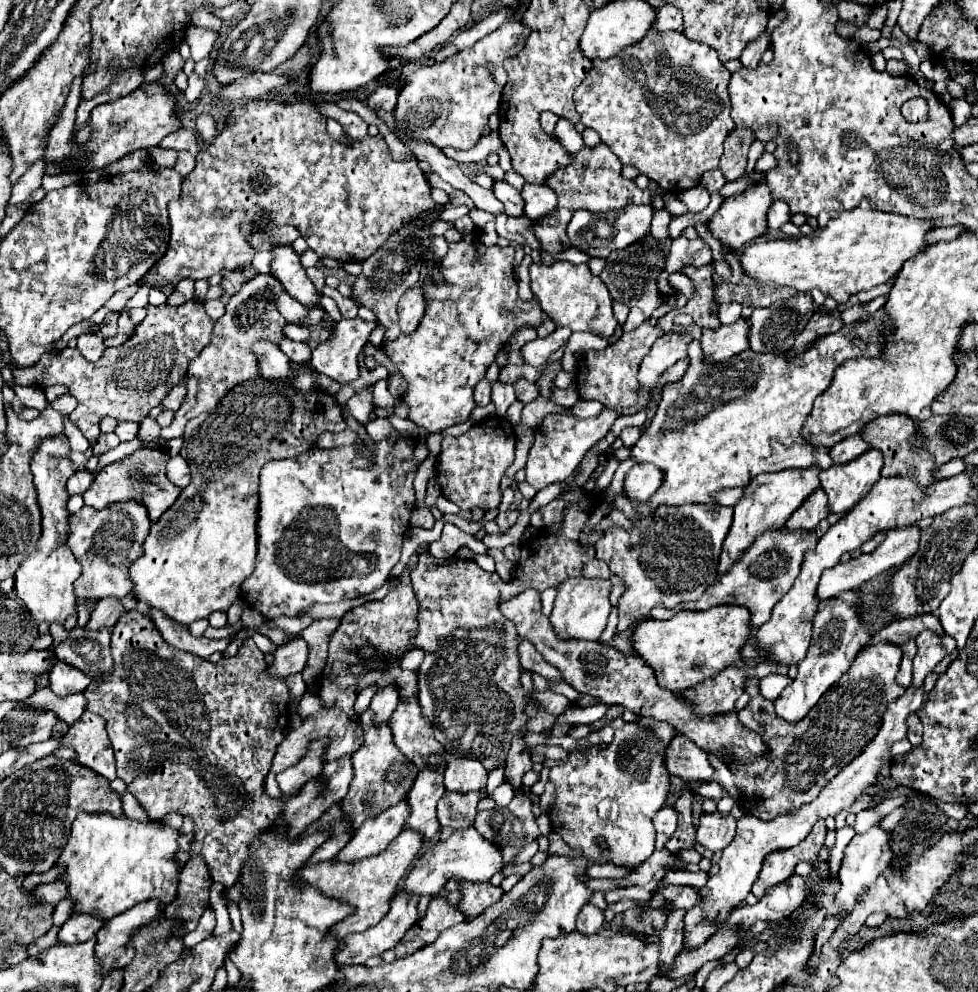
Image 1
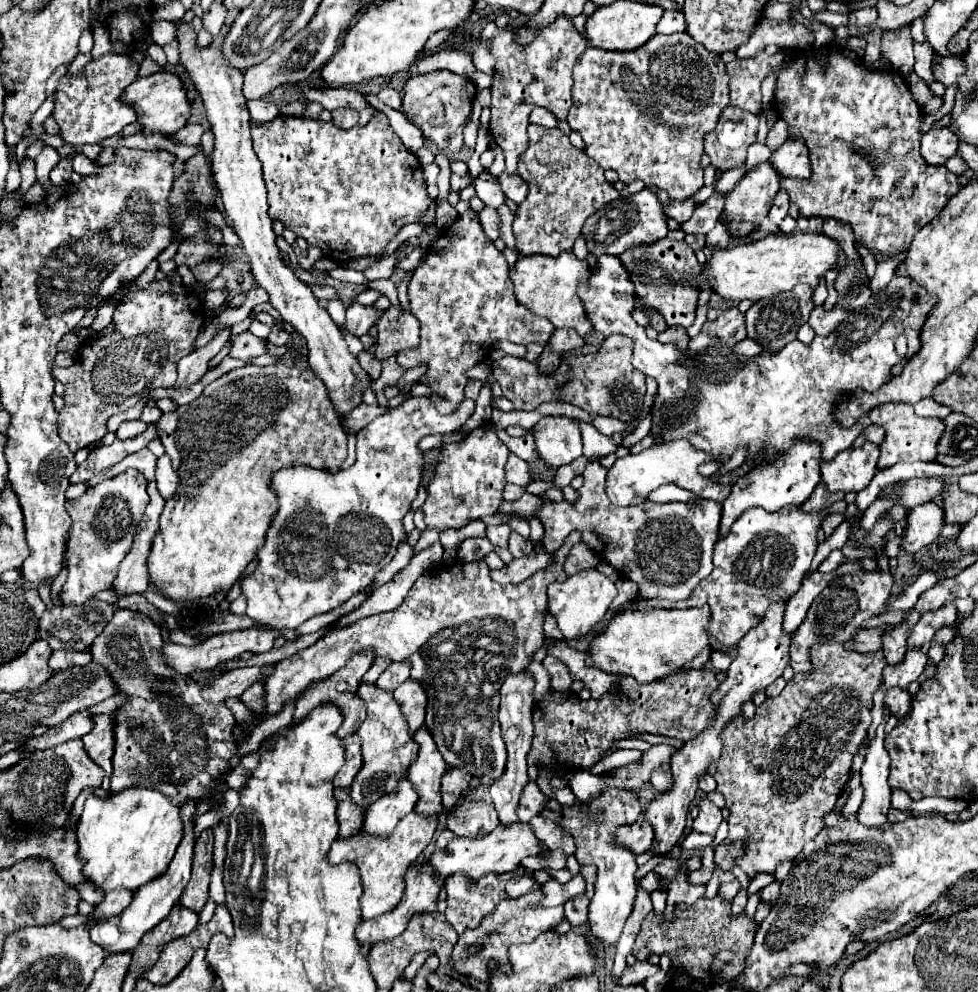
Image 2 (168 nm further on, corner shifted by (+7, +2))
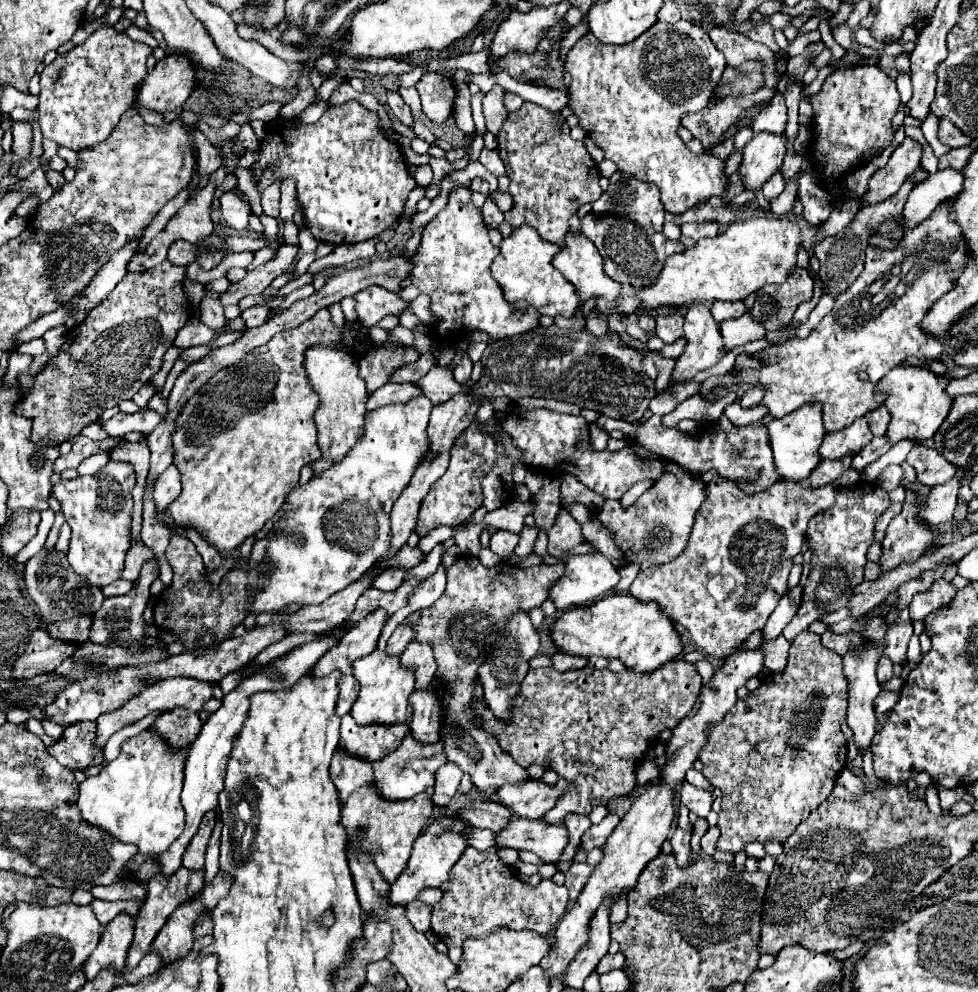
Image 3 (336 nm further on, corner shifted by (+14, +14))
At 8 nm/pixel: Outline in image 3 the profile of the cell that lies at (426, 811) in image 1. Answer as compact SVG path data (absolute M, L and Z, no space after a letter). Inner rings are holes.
M432 683L428 685L428 689L414 691L410 695L410 705L414 709L410 719L410 733L414 739L426 743L434 743L440 739L440 723L444 719L440 695L432 693L430 687Z

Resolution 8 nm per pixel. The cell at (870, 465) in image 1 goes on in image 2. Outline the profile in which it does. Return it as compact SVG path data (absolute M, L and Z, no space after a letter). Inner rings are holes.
M863 443L857 449L847 449L831 461L821 461L821 479L829 493L859 493L875 475L879 447Z

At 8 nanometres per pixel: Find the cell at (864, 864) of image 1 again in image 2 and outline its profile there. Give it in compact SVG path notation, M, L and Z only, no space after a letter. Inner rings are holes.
M879 725L875 739L867 747L865 761L861 765L861 787L863 803L857 811L857 821L865 827L879 827L887 823L887 811L891 807L889 777L889 755L885 751L885 731Z

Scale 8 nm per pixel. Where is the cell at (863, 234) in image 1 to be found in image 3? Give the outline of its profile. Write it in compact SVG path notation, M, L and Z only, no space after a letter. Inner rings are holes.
M746 217L728 225L728 229L712 239L700 239L694 247L684 253L668 257L660 277L656 277L654 285L640 289L640 309L650 313L660 307L688 307L692 303L712 303L712 301L740 301L750 293L762 289L770 283L784 283L786 277L796 267L796 251L800 247L800 227L796 221L788 217Z

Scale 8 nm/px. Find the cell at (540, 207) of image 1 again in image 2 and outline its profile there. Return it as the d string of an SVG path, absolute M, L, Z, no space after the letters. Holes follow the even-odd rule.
M501 173L499 175L499 185L503 189L503 193L515 201L517 205L521 205L527 197L527 183L519 177L519 175L509 175L509 173Z

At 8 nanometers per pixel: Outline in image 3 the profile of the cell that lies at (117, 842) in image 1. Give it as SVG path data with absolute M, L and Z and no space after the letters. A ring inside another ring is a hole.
M154 727L122 743L118 759L110 761L96 777L80 783L78 807L82 817L124 843L134 843L140 853L158 857L184 829L184 809L180 803L186 749L170 749Z

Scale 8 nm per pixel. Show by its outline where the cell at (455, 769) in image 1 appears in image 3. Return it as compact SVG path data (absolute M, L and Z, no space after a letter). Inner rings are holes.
M446 763L438 775L436 775L436 785L434 785L434 795L432 795L432 803L436 807L446 807L454 793L458 791L458 785L460 785L460 779L462 779L462 771L454 765L454 763Z

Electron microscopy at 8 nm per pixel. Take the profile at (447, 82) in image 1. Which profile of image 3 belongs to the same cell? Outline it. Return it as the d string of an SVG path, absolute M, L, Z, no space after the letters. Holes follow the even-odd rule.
M424 73L422 79L416 83L420 93L422 111L430 121L436 125L446 123L452 115L452 101L454 101L454 85L440 73Z

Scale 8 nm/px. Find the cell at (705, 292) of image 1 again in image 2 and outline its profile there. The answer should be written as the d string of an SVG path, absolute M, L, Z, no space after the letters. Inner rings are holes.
M661 239L651 245L641 245L635 249L629 249L621 255L627 271L631 273L631 279L635 283L635 293L639 299L647 305L657 309L667 325L681 325L691 327L695 323L695 311L699 301L699 289L691 289L691 283L685 279L683 273L687 271L701 271L703 265L697 261L693 249L685 245L685 241L673 241L673 239Z

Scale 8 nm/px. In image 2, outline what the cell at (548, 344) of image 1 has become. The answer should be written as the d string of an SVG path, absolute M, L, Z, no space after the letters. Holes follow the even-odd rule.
M555 329L545 347L549 347L555 353L563 353L563 351L577 349L583 345L585 345L585 341L583 341L583 337L579 337L579 333L575 333L575 329Z

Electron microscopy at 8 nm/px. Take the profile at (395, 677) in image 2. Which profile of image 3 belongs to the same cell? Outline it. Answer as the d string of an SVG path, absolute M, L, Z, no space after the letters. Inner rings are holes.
M414 613L410 615L408 619L404 619L398 629L392 633L392 637L388 639L388 645L386 645L386 653L390 655L402 655L402 651L406 649L406 645L414 639L412 637L412 629L408 629L408 621L416 621L416 617L420 617L420 613Z

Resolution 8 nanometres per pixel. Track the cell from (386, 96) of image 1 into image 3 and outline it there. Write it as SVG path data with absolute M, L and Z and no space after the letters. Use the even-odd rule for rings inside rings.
M388 91L388 97L386 97L386 103L390 105L390 109L392 109L392 113L394 113L394 117L402 123L402 125L406 125L406 127L414 127L414 117L412 117L412 113L410 113L410 107L402 101L402 97L398 95L398 93L394 93L394 91Z

